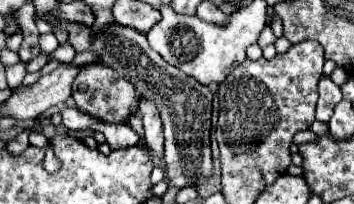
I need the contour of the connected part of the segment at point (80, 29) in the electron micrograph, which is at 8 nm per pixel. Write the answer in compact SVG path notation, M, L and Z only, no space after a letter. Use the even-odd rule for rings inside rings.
M50 21L52 25L68 29L68 41L76 51L98 51L100 63L112 67L114 71L128 77L138 95L152 99L164 121L166 135L166 179L176 187L198 187L206 177L212 175L212 157L210 157L210 115L212 115L212 91L206 85L200 85L196 79L188 77L180 69L168 65L156 51L150 49L146 37L130 27L112 25L110 31L100 33L96 41L90 39L90 27L70 21Z

